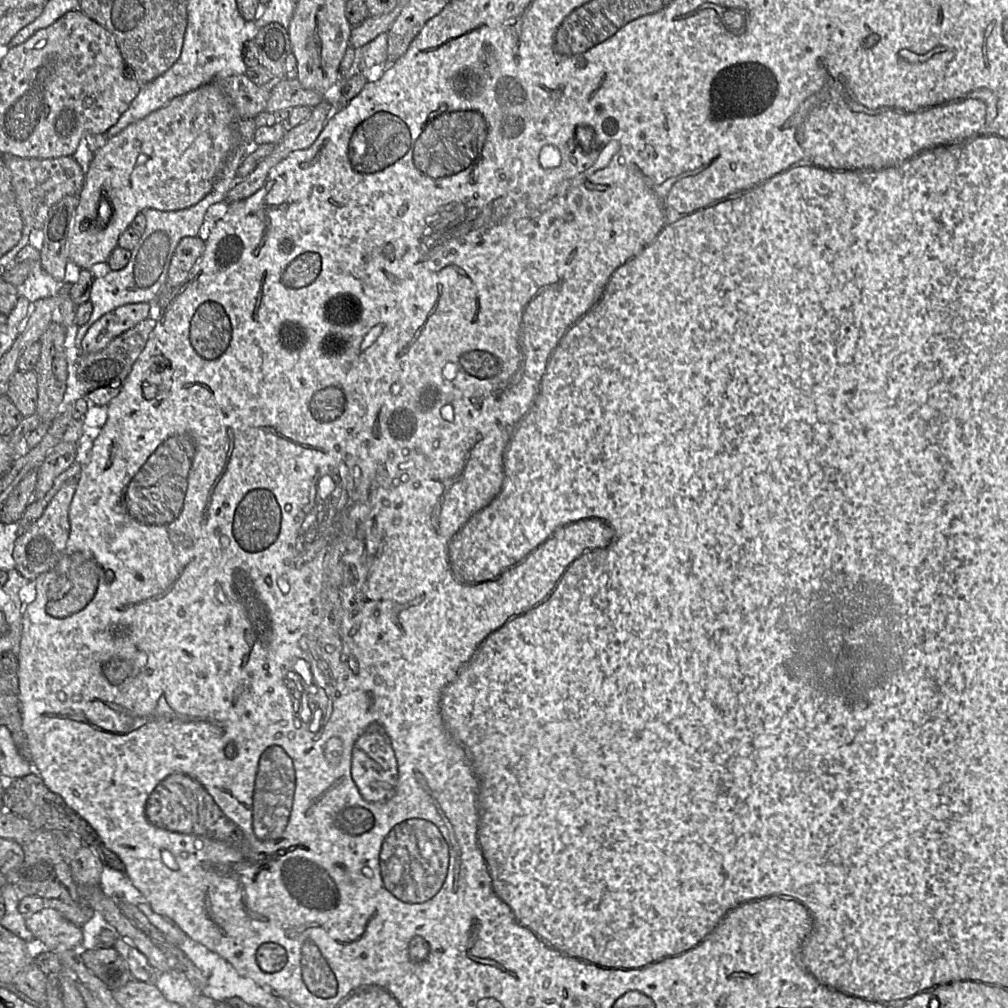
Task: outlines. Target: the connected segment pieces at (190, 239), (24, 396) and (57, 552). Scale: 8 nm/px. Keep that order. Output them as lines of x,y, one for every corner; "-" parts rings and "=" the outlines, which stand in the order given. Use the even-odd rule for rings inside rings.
187,236
182,238
172,257
166,284
177,286
183,283
204,250
205,241
200,237
=
16,371
10,379
6,395
24,417
36,413
38,380
35,371
=
77,479
67,481
57,491
43,514
17,537
12,556
15,561
15,569
24,578
35,581
39,575
54,570
63,555
66,554
70,534
69,508
76,487

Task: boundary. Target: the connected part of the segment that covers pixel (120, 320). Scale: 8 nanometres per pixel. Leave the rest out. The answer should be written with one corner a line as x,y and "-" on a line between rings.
129,303
100,317
87,331
81,346
84,353
103,350
117,336
150,317
150,304

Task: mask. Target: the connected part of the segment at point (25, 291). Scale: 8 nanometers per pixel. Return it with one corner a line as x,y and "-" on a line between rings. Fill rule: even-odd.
31,261
30,264
31,270
26,281
20,285
14,285
19,296
25,297
31,303
56,296
61,289
61,283
47,273
39,261

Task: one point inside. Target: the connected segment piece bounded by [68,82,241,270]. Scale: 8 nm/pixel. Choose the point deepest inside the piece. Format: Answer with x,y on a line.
170,160

